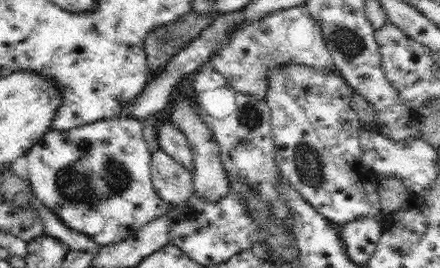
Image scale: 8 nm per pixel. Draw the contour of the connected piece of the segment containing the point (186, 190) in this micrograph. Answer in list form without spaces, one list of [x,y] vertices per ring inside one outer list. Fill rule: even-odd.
[[[160,149],[153,153],[150,169],[154,190],[168,204],[181,205],[193,197],[192,172],[165,151]]]

